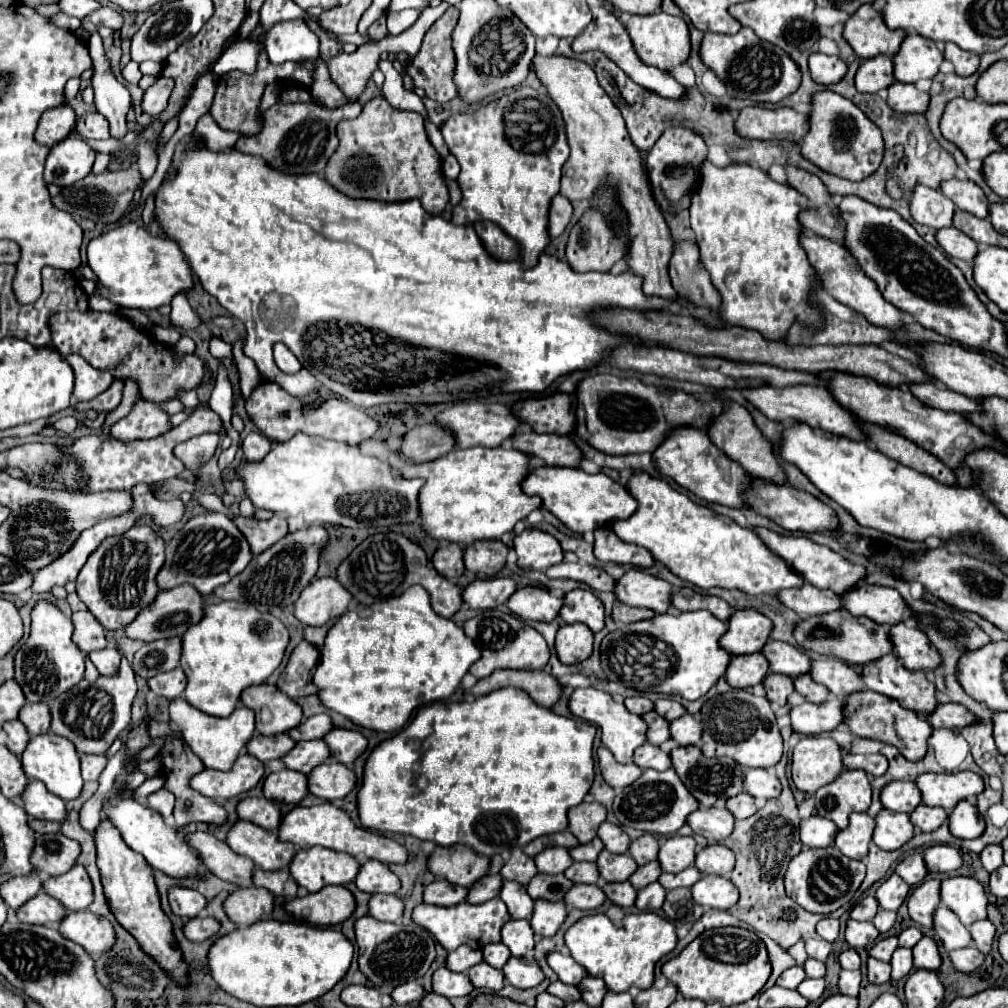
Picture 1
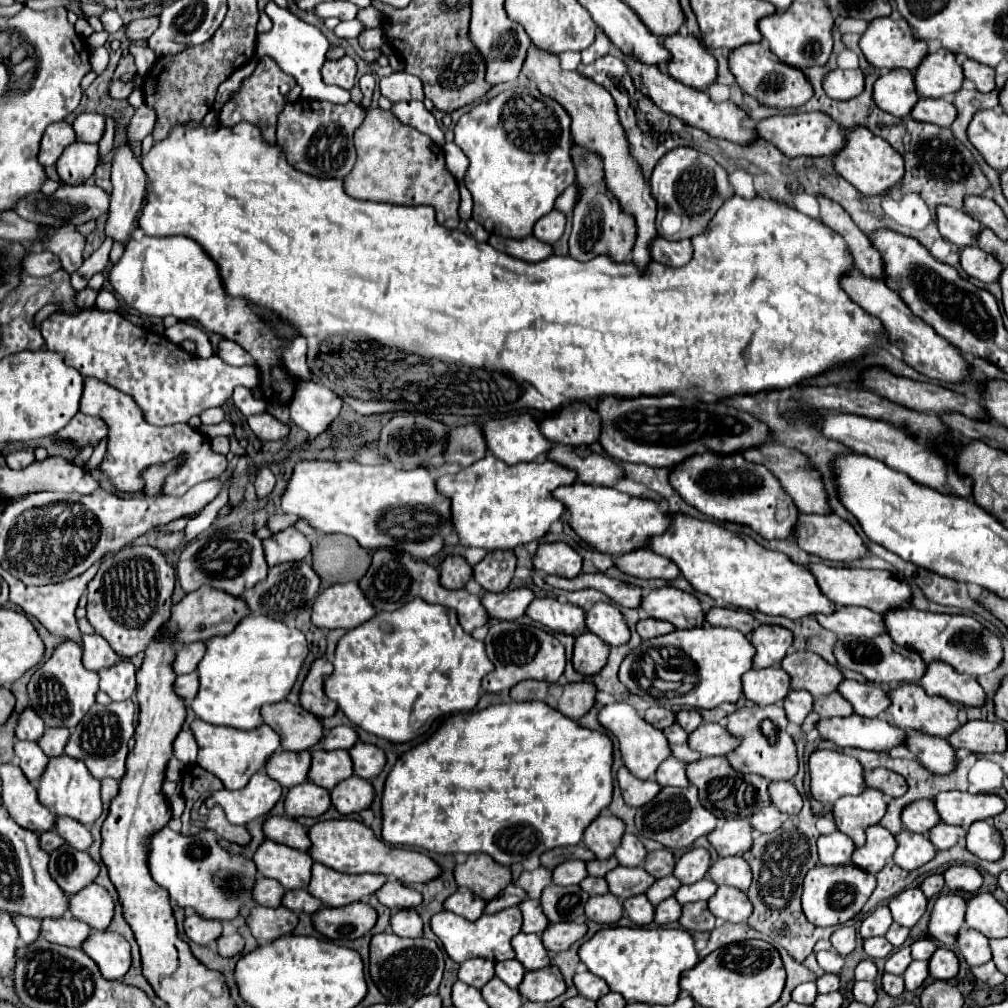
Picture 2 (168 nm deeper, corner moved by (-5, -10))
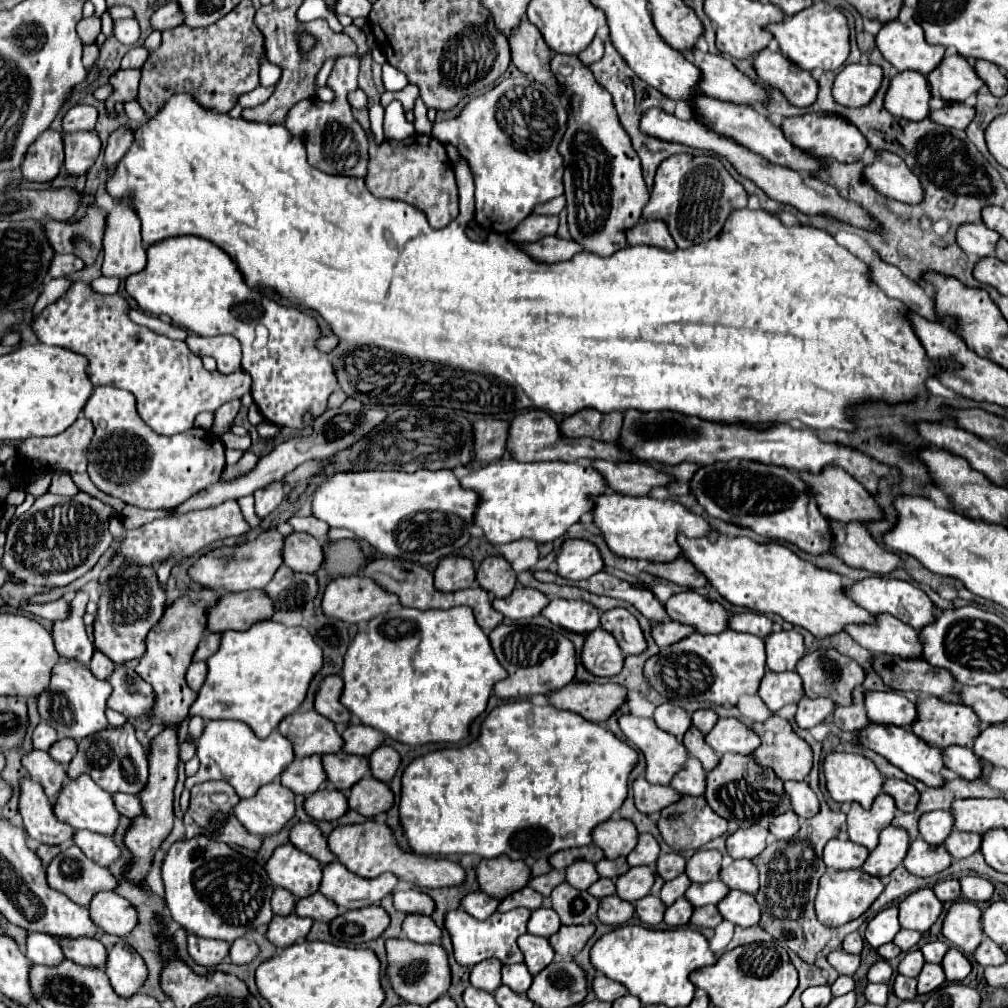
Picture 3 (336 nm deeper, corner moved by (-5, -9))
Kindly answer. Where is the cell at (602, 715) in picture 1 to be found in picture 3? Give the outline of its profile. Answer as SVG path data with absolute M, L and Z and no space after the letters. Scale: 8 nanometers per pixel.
M623 714L619 716L619 728L621 732L627 736L627 740L643 754L645 758L645 780L651 784L669 784L671 778L675 776L675 772L685 764L687 760L687 750L685 746L671 736L669 732L663 732L655 726L655 722L651 718L637 718L631 714Z

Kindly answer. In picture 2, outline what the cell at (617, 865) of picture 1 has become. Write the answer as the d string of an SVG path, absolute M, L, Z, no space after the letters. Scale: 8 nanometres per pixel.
M621 865L611 873L607 873L605 879L609 883L609 891L621 901L645 893L655 883L655 877L651 877L643 867L621 867Z

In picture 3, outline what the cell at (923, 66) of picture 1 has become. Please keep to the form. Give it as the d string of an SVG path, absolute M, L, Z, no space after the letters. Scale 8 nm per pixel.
M959 54L945 56L939 66L927 74L927 82L931 84L931 94L945 102L963 102L983 86L983 80L975 76L975 70Z

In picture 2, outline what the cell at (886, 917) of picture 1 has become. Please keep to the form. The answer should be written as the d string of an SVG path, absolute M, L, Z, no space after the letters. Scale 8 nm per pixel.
M893 923L885 937L887 937L887 941L889 941L889 943L893 943L895 947L903 947L903 945L905 945L905 941L907 941L907 937L909 937L909 929L907 929L907 927L903 927L903 925Z

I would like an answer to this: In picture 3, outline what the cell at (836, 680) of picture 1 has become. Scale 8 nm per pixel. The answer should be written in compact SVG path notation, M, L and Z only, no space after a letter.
M865 690L863 704L867 708L867 718L877 724L905 726L917 718L915 704L909 702L903 694L897 694L893 690L887 692Z

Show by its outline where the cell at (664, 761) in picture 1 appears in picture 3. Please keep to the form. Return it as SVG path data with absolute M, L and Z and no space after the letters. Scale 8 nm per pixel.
M689 758L687 764L673 776L671 788L675 788L679 794L701 796L705 788L705 770L701 768L699 760Z

